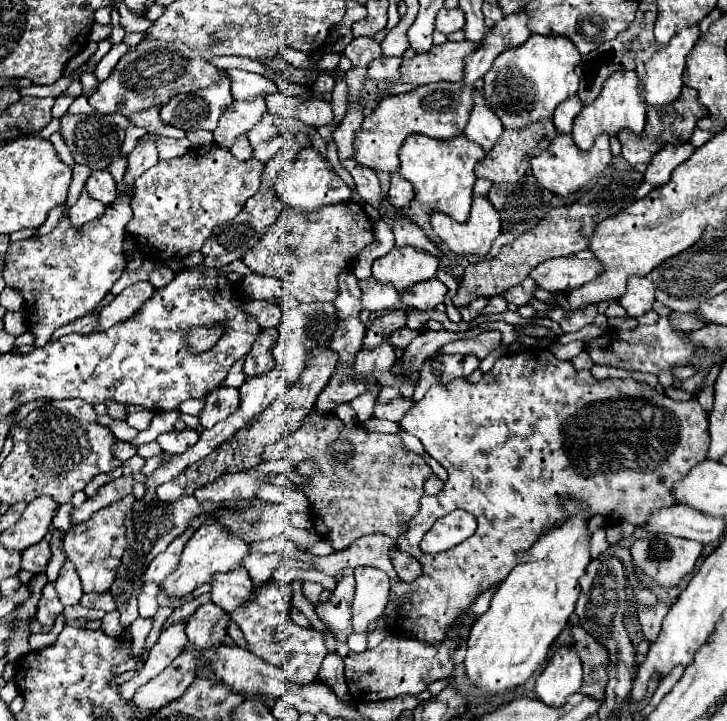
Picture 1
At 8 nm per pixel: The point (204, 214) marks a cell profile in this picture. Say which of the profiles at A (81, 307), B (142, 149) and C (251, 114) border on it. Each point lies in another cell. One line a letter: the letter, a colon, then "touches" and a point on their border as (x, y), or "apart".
A: touches (131, 210)
B: touches (144, 172)
C: touches (221, 146)

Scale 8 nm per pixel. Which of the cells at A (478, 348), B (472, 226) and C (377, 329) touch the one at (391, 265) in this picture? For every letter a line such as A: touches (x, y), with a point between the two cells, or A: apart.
A: apart
B: apart
C: apart

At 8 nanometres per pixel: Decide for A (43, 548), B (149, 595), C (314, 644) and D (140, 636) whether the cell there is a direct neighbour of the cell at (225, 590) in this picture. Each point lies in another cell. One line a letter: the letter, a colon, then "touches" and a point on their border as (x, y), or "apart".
A: apart
B: apart
C: touches (242, 602)
D: apart

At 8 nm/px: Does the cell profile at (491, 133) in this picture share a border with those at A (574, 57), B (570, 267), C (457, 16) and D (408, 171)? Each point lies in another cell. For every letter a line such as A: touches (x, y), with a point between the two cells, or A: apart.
A: touches (493, 109)
B: apart
C: apart
D: touches (474, 141)

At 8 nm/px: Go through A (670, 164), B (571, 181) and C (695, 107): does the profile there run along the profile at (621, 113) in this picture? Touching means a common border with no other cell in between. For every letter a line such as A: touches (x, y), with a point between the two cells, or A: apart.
A: apart
B: touches (593, 141)
C: touches (632, 130)

